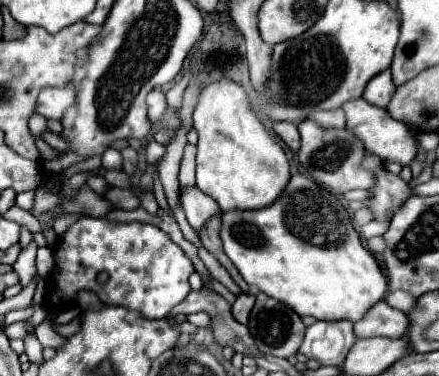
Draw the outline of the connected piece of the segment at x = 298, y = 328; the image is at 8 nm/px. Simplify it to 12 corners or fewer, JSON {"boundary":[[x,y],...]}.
{"boundary":[[259,293],[249,331],[261,353],[297,353],[305,325]]}

